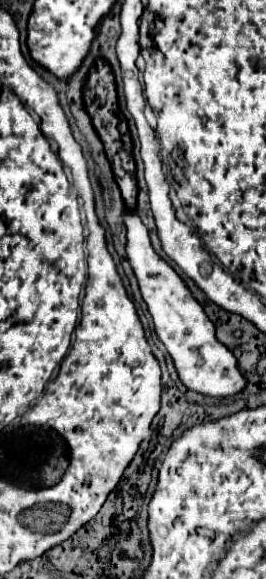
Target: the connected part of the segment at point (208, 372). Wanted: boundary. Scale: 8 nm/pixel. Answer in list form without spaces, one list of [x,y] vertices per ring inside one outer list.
[[[127,212],[127,256],[133,266],[133,272],[139,280],[139,290],[143,300],[147,302],[149,314],[155,324],[155,332],[159,340],[165,344],[169,356],[173,358],[179,380],[193,392],[203,396],[227,398],[243,392],[247,388],[247,378],[239,370],[235,356],[225,348],[217,336],[215,326],[203,312],[201,304],[193,298],[189,288],[183,284],[179,274],[153,250],[149,232],[139,220],[137,214]]]

